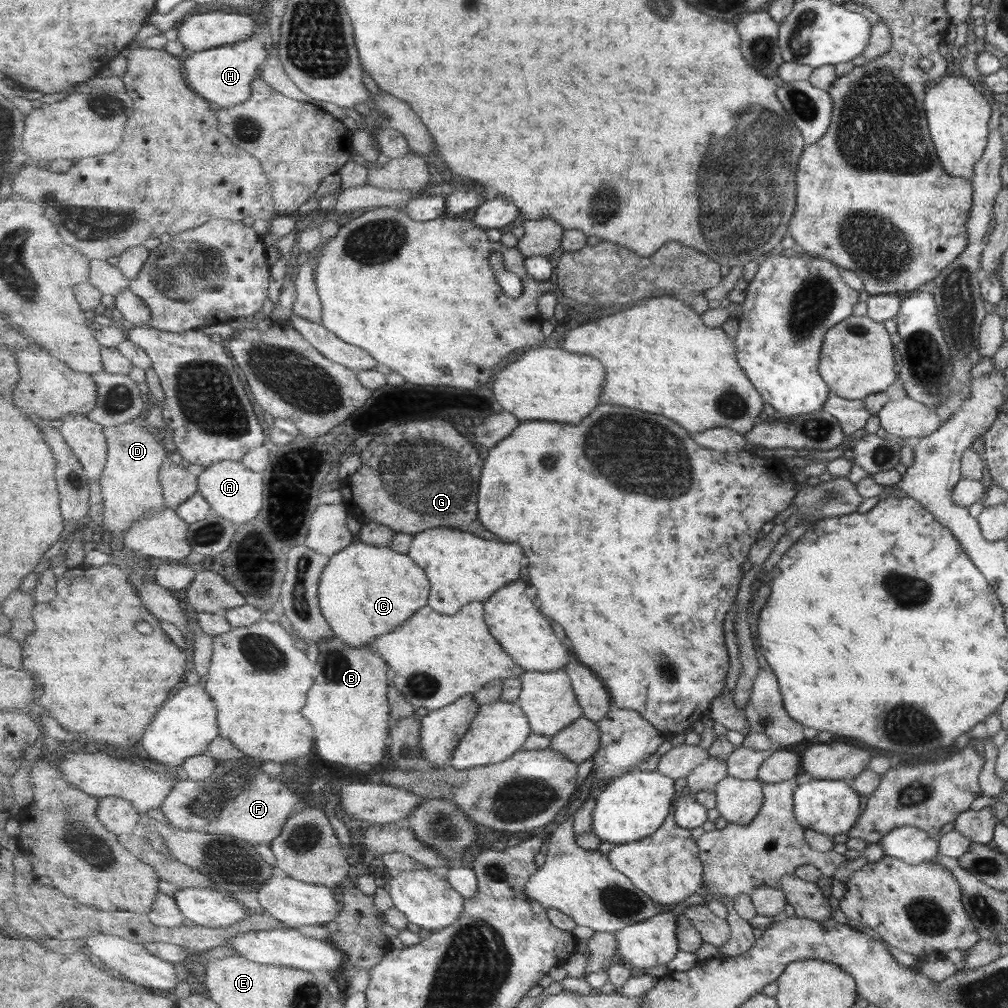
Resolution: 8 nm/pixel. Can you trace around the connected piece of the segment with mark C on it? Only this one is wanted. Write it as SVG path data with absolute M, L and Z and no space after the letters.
M362 540L351 543L345 550L331 557L319 583L320 607L327 622L333 626L334 634L349 647L369 647L387 632L395 632L419 609L428 605L431 583L426 570L409 554L401 554L390 546L373 546Z

